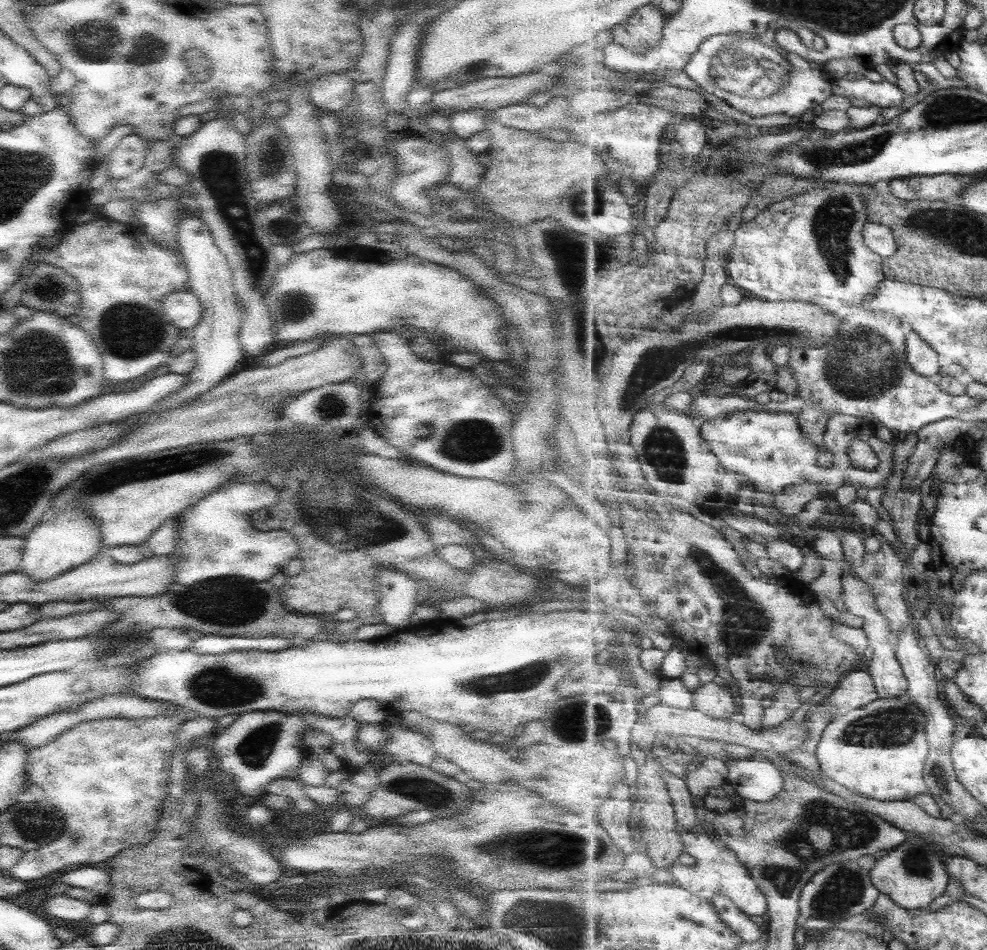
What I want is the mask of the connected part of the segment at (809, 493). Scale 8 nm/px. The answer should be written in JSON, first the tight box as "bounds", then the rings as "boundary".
{"bounds":[774,483,825,515],"boundary":[[[806,483],[787,488],[774,498],[776,510],[785,515],[801,514],[805,506],[815,498],[825,498],[825,487],[819,484]]]}

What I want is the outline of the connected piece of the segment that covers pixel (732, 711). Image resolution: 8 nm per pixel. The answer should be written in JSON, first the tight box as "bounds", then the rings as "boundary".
{"bounds":[692,681,739,718],"boundary":[[[713,681],[701,683],[695,688],[692,708],[711,718],[739,718],[739,713],[736,713],[739,710],[735,707],[735,694],[728,686]]]}

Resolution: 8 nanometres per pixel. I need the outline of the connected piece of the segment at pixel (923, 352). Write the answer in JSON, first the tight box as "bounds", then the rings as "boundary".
{"bounds":[906,332,939,377],"boundary":[[[908,332],[906,346],[907,364],[913,372],[929,377],[939,375],[939,354],[919,334]]]}

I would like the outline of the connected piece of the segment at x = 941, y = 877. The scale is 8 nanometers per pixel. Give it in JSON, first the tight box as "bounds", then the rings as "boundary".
{"bounds":[870,833,950,910],"boundary":[[[910,833],[905,843],[881,857],[870,869],[870,874],[873,885],[880,893],[890,896],[898,906],[909,910],[925,908],[935,898],[943,896],[950,877],[939,846],[915,833]]]}

